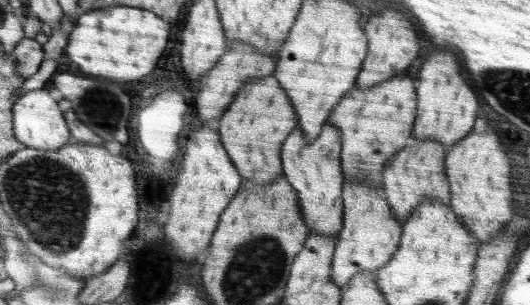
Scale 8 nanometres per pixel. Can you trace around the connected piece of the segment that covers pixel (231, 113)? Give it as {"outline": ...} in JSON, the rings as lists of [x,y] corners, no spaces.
{"outline":[[[265,76],[243,82],[230,107],[221,116],[218,131],[223,147],[231,161],[235,162],[239,174],[255,185],[271,185],[275,181],[273,178],[284,174],[281,172],[281,148],[297,124],[296,111],[285,90],[273,76]]]}

